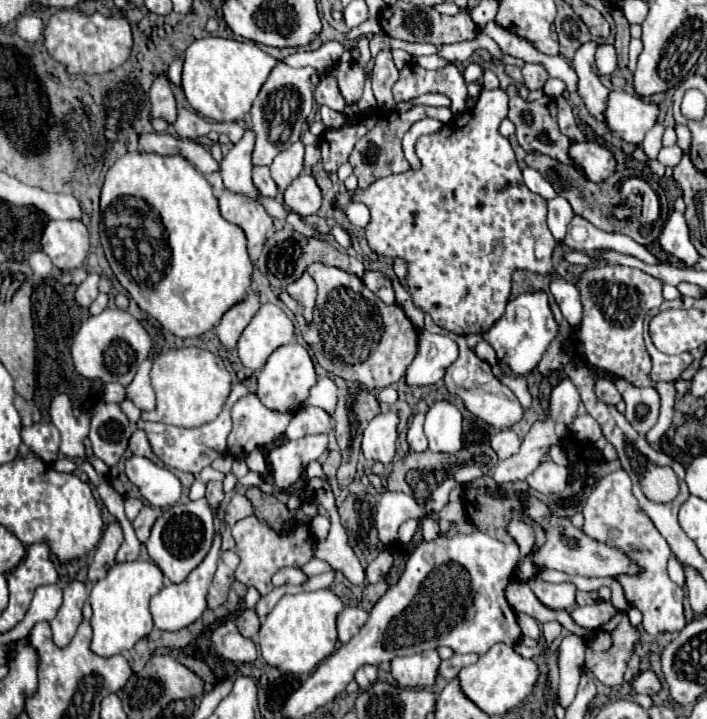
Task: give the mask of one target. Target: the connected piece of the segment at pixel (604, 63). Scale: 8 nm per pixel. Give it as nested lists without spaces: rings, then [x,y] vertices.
[[[599,44],[599,46],[597,46],[597,54],[595,54],[595,62],[597,62],[599,74],[609,76],[609,74],[617,68],[615,46],[613,46],[613,44]]]

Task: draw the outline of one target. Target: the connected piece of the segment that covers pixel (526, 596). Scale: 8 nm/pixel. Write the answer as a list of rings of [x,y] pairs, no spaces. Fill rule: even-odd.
[[[513,578],[509,582],[509,586],[505,588],[505,598],[507,598],[509,606],[513,606],[515,612],[525,612],[525,614],[533,616],[535,620],[539,620],[541,624],[557,620],[565,630],[573,632],[575,636],[579,636],[583,640],[589,640],[593,636],[593,630],[581,630],[581,626],[577,626],[573,622],[573,618],[569,616],[569,612],[565,612],[565,610],[549,610],[547,606],[543,606],[535,598],[535,594],[531,592],[529,584],[521,582],[519,578]]]

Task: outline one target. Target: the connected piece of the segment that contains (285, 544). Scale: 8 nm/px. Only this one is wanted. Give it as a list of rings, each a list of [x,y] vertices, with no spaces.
[[[255,516],[243,518],[233,526],[233,538],[235,538],[235,552],[241,558],[241,564],[235,570],[235,578],[239,582],[243,582],[245,586],[255,586],[261,596],[269,594],[273,590],[271,578],[277,570],[281,570],[283,566],[295,566],[301,568],[303,564],[307,564],[313,558],[313,534],[309,530],[309,526],[305,524],[293,524],[293,532],[289,534],[277,534],[273,532],[267,524],[259,522]]]

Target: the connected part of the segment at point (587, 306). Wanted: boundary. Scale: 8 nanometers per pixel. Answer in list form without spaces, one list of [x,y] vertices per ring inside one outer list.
[[[605,264],[581,274],[579,292],[583,302],[583,322],[573,332],[577,340],[577,354],[597,370],[611,372],[635,386],[653,386],[661,396],[661,414],[657,424],[645,434],[649,444],[657,444],[671,426],[675,406],[675,386],[667,382],[653,382],[649,378],[651,358],[643,344],[643,318],[651,308],[659,308],[663,302],[661,282],[643,270],[629,266]]]

